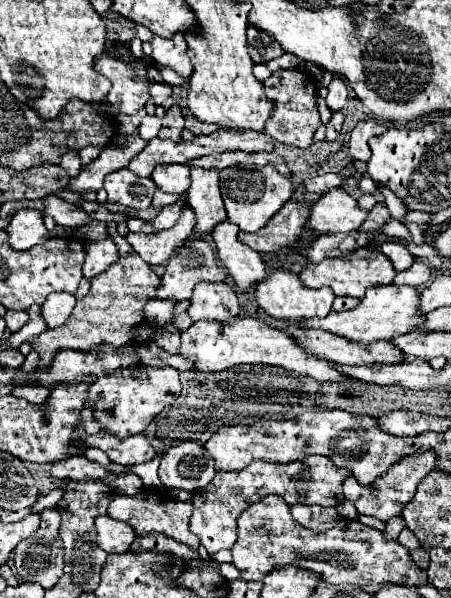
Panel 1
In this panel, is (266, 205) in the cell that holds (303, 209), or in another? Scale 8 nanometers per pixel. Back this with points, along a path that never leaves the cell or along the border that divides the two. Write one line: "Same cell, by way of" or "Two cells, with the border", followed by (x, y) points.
Two cells, with the border (240, 231), (255, 233), (263, 229), (267, 222), (291, 199)

